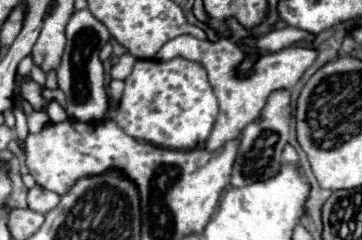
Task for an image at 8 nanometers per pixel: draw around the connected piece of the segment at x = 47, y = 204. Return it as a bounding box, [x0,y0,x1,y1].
[27,184,59,214]

